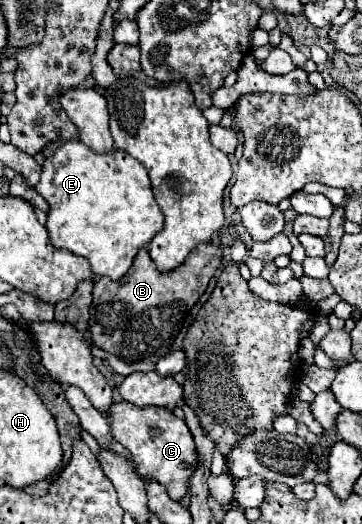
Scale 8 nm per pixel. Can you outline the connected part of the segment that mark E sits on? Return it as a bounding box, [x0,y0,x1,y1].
[35,140,163,280]

